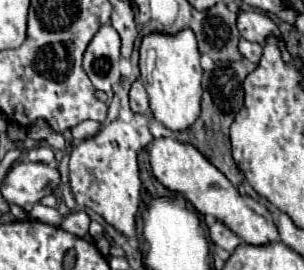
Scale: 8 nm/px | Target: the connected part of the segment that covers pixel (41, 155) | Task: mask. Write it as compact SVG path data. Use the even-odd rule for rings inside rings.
M35 147L35 149L27 151L27 159L29 161L35 161L35 163L47 163L47 165L53 165L55 163L53 151L49 147Z

